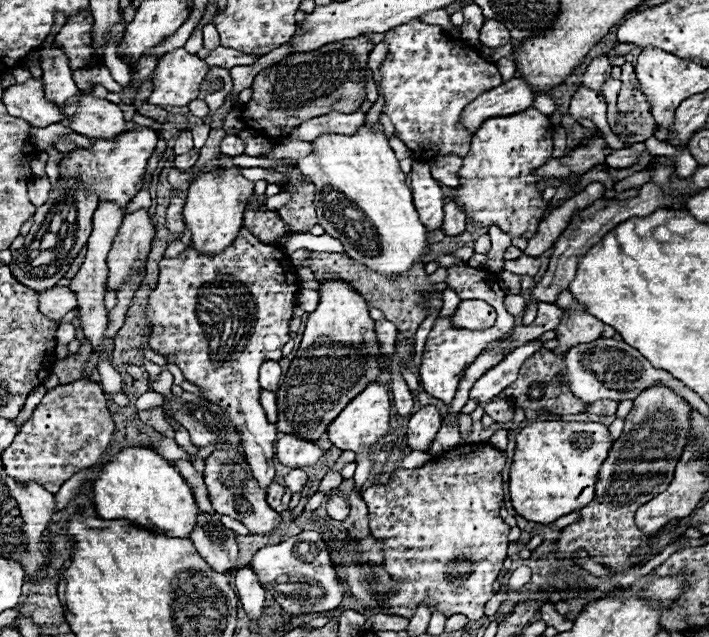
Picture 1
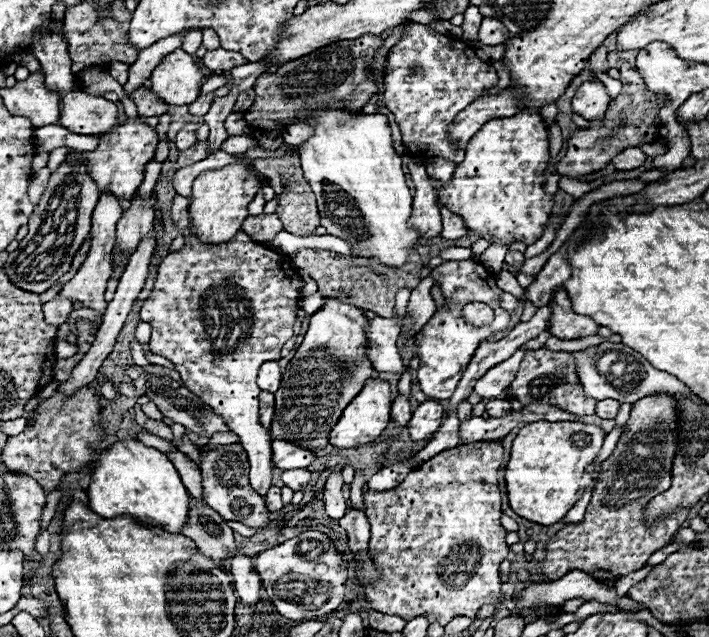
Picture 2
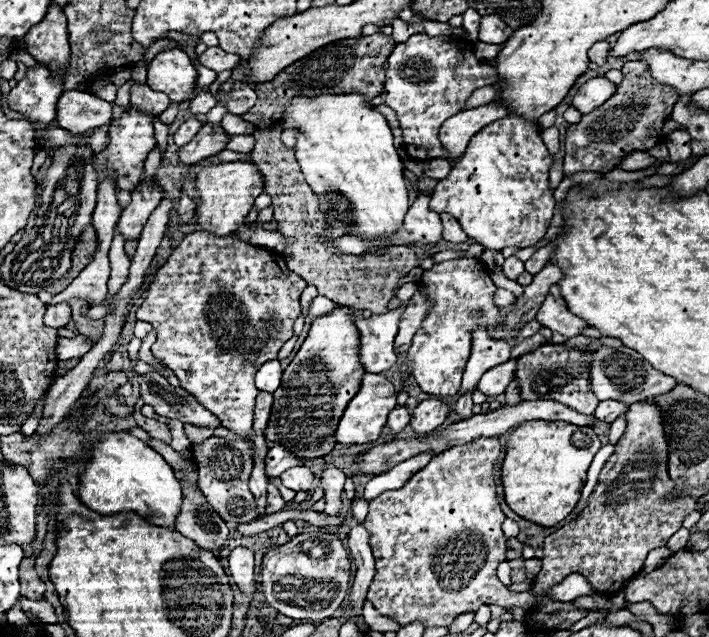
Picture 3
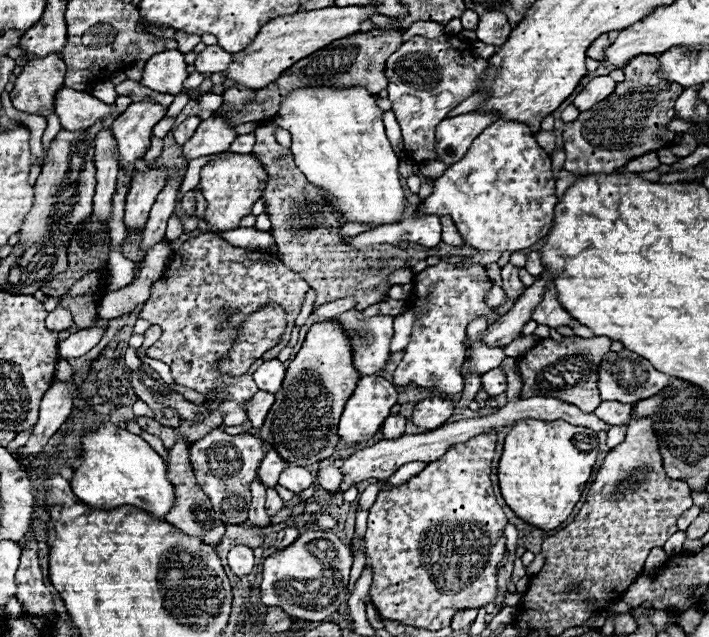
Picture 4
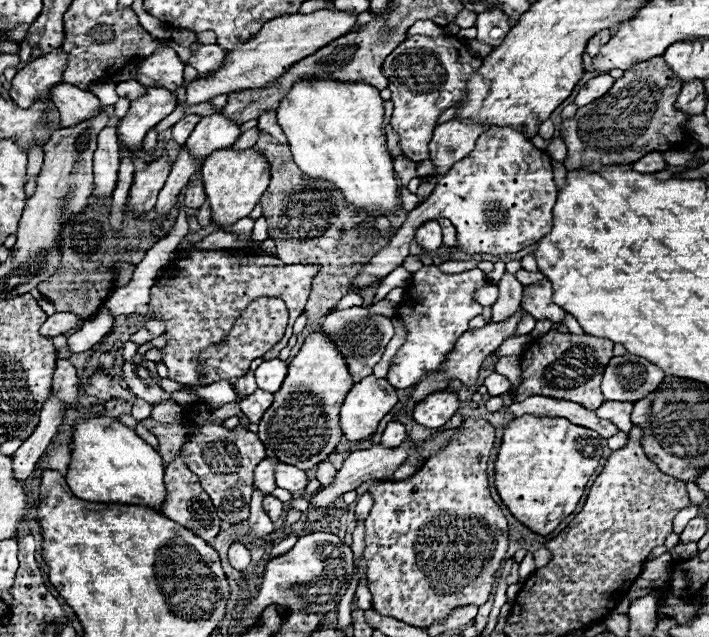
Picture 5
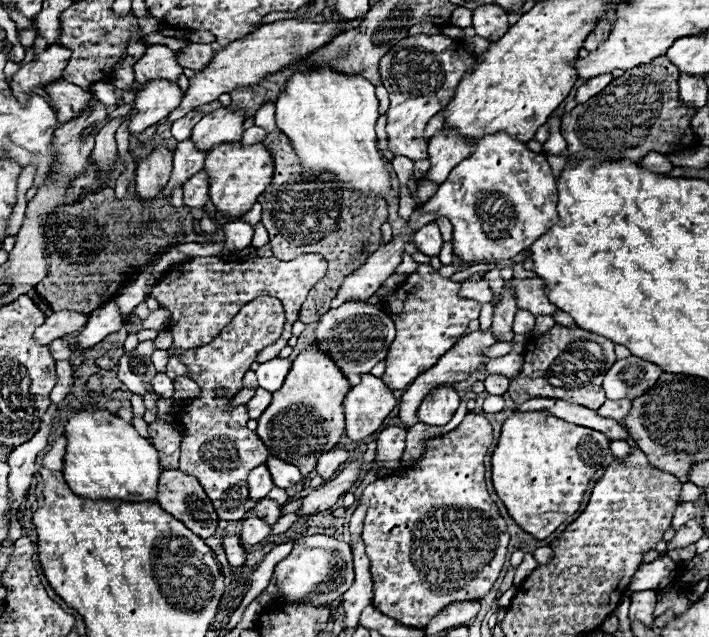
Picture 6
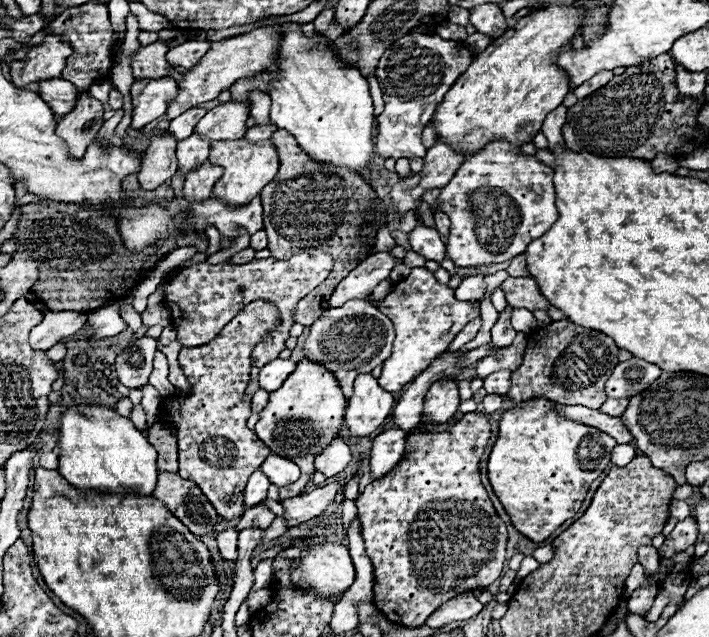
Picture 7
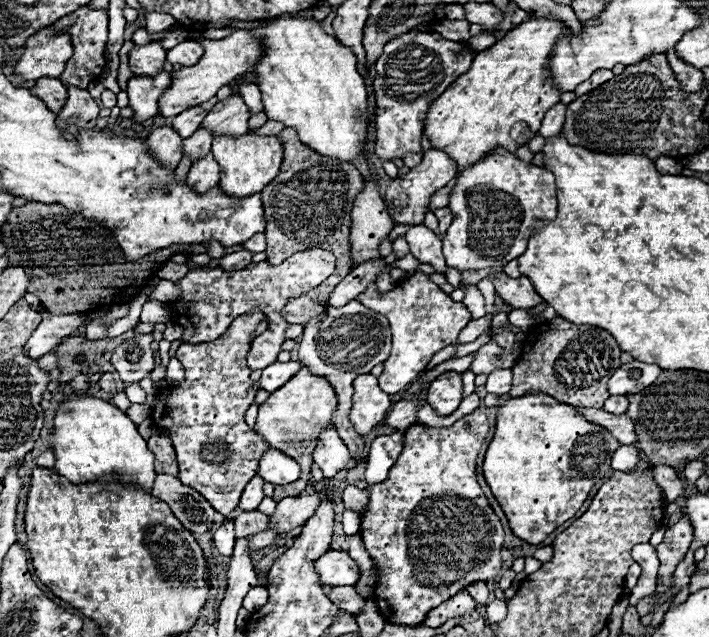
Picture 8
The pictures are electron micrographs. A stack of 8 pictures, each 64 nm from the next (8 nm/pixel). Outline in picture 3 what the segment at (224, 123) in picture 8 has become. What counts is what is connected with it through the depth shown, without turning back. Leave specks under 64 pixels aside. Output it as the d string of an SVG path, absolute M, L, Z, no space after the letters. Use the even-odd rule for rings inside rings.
M206 122L200 132L192 138L192 142L188 142L186 146L182 146L180 150L180 160L182 164L194 164L198 160L204 160L208 156L214 156L222 150L226 150L226 144L230 142L230 134L224 132L224 128L216 128L210 122Z

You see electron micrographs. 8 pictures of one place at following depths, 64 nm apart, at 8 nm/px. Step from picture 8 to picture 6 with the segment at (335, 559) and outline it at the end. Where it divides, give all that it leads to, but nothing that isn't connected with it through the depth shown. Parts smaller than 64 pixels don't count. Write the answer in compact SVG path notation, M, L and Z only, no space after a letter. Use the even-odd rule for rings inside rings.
M306 536L296 540L294 550L276 564L270 586L266 592L272 598L288 598L288 602L312 602L312 606L330 606L340 598L354 582L352 550L346 542L332 536Z

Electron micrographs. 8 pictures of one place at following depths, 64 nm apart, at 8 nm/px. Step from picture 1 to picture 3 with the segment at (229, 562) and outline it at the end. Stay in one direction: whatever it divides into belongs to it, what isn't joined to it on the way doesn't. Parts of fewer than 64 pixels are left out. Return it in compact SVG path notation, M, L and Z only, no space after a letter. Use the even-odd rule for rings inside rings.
M174 472L182 486L184 502L180 514L176 516L176 530L186 538L192 538L204 550L212 550L216 556L228 540L228 524L212 510L198 486L192 486L184 480L182 472Z

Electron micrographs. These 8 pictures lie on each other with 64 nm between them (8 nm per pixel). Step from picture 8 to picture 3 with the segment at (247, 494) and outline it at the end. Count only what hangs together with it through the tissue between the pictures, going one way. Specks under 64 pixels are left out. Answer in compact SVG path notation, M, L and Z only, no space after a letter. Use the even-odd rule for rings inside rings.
M272 444L264 464L266 464L266 476L268 480L272 480L292 466L302 466L302 460L296 458L294 454L288 454L288 450L284 450L280 444Z

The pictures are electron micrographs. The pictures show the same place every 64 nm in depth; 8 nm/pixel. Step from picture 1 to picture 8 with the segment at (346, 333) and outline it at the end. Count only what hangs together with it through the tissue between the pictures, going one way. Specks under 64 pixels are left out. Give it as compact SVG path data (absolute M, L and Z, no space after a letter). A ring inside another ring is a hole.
M302 368L280 390L272 392L270 398L260 406L254 430L260 436L264 436L272 448L278 448L280 452L288 454L302 468L302 474L296 482L288 486L274 486L274 494L272 494L274 502L280 502L282 498L290 498L290 496L300 496L302 490L306 488L318 436L326 424L332 424L334 408L336 408L336 396L332 386L328 386L328 382L324 382L322 378L308 374L308 368Z

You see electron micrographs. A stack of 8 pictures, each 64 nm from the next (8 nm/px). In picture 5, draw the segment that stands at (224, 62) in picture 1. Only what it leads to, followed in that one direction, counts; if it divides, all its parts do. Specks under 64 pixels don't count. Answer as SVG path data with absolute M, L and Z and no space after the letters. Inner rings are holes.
M206 44L206 46L198 46L196 50L192 50L190 60L184 64L196 68L200 74L206 74L210 70L216 70L222 64L224 54L226 52L218 44Z

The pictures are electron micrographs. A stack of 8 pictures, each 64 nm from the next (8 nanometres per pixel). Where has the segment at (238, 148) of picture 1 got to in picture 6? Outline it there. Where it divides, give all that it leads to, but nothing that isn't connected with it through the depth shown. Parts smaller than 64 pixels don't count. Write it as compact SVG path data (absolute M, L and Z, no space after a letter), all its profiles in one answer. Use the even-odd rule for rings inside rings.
M252 126L252 128L248 128L248 130L244 130L244 136L242 136L242 144L246 144L246 146L250 146L250 144L258 144L258 142L262 142L264 138L266 138L266 130L264 128L260 128L260 126Z

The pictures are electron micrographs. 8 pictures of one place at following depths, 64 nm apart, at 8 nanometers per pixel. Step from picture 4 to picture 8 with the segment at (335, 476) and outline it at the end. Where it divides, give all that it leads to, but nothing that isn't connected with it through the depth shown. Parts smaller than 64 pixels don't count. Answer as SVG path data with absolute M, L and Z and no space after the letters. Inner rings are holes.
M328 426L322 430L312 458L320 466L320 470L324 472L326 478L336 476L342 468L348 466L348 462L350 462L348 448L344 446L344 442L340 442L334 426Z

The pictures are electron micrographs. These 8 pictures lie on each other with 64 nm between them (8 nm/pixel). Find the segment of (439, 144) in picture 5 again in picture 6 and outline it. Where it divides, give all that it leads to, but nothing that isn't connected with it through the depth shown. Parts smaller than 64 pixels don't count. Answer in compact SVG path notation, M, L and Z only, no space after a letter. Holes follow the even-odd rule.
M440 130L428 144L428 160L430 160L430 168L428 172L420 178L420 182L430 180L436 184L442 184L450 170L454 166L458 166L464 158L472 156L474 146L464 140L462 136L458 136L456 132L448 132L448 130Z

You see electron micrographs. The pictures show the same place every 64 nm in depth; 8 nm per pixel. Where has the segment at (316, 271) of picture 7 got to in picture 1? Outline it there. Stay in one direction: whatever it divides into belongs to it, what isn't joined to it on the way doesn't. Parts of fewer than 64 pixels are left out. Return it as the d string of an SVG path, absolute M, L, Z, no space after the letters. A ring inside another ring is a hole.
M242 228L236 240L218 254L198 254L194 246L188 244L186 250L176 258L164 258L160 262L158 284L146 304L146 318L152 322L150 348L162 356L174 356L176 366L182 370L184 378L190 384L198 386L208 402L220 406L230 416L230 424L240 434L246 460L260 488L268 488L274 480L272 458L276 426L268 424L266 414L258 402L262 390L258 384L258 370L268 358L282 358L280 348L290 340L288 322L296 308L298 290L300 284L296 280L288 254L278 246L262 244L246 228Z

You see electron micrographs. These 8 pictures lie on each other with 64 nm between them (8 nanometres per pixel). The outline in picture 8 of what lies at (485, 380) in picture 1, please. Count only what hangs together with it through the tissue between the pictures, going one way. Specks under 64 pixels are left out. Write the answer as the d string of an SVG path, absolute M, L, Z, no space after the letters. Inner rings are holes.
M500 368L488 374L488 382L486 382L486 390L490 394L508 394L512 386L512 370L510 368Z

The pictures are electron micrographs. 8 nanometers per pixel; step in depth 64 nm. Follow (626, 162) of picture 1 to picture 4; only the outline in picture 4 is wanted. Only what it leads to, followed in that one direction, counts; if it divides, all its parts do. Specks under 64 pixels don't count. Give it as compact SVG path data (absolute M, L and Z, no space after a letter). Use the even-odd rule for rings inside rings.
M652 152L652 154L644 154L640 158L634 158L632 162L628 162L628 168L630 172L650 172L650 170L656 170L660 166L660 160L658 160L658 154Z

